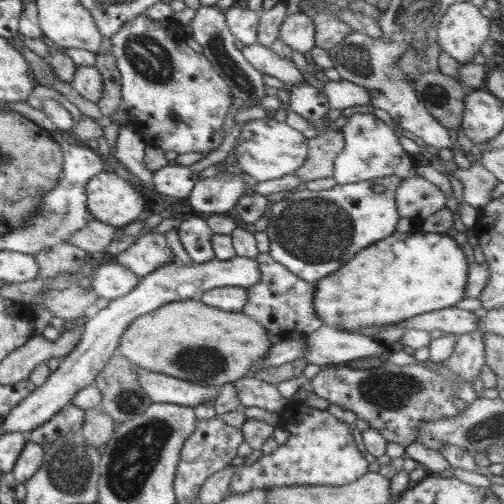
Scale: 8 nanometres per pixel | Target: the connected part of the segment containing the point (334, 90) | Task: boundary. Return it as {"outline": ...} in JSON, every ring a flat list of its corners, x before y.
{"outline":[[342,78,338,81,329,80,324,82,324,86,324,94,332,110,343,110,356,105,370,105,368,89,352,81,344,81]]}

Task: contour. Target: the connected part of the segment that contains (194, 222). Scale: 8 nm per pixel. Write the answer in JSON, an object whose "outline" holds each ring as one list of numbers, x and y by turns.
{"outline":[[190,217,177,229,178,238,194,263,215,259,210,240,214,233,203,217]]}

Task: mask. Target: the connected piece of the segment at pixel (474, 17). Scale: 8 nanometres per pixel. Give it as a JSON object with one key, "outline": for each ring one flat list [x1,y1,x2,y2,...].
{"outline":[[470,1,452,4,437,21,437,43,460,65,473,63,489,39,490,23]]}

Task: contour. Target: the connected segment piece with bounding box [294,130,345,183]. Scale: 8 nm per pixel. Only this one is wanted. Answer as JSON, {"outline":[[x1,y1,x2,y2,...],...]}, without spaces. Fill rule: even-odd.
{"outline":[[340,130,307,139,308,156,294,175,298,175,304,183,318,178,330,178,334,174,336,157,344,145,344,134]]}

